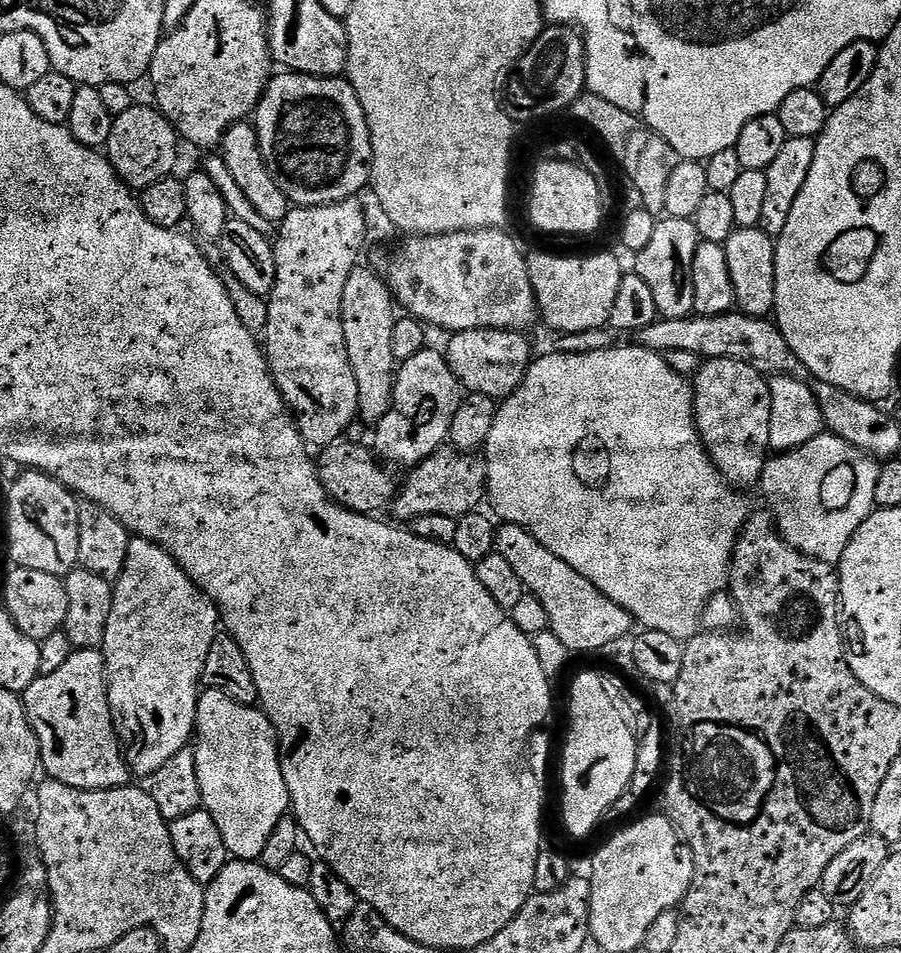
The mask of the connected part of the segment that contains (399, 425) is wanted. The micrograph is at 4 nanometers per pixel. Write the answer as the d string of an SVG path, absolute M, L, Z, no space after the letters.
M425 350L414 358L403 361L399 365L396 385L392 391L392 409L374 428L375 455L389 465L397 464L403 470L415 468L437 450L445 447L461 399L460 379L449 366L447 355L443 351Z

